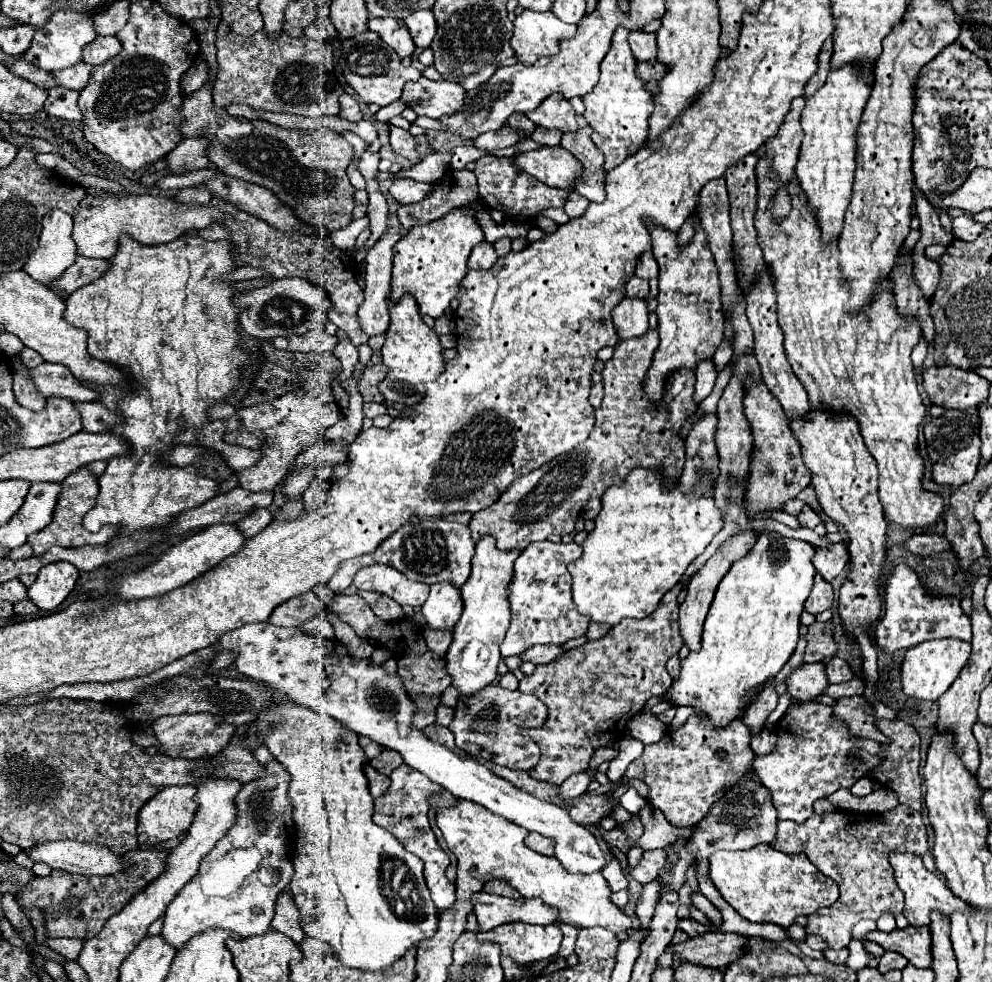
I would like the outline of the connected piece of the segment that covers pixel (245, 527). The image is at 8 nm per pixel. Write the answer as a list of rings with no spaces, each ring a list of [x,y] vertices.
[[[256,509],[252,511],[248,517],[244,517],[242,521],[238,521],[238,527],[240,531],[246,535],[246,537],[254,537],[256,533],[260,533],[266,525],[272,523],[272,513],[270,509]]]

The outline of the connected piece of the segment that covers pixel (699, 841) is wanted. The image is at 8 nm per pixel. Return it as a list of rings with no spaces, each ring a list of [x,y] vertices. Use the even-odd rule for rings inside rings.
[[[754,779],[740,781],[736,787],[724,793],[710,815],[696,825],[694,837],[688,841],[688,847],[698,853],[698,871],[708,873],[708,857],[718,849],[752,849],[760,843],[772,843],[776,837],[776,809],[772,809],[770,793]]]

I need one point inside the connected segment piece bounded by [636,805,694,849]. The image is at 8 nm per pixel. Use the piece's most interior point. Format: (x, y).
(658, 832)

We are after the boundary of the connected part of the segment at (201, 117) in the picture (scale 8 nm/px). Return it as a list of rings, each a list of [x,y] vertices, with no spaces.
[[[212,75],[208,77],[208,81],[202,89],[198,89],[196,93],[192,93],[184,99],[182,115],[184,115],[182,135],[184,137],[206,137],[210,141],[208,157],[216,165],[216,169],[220,169],[224,175],[232,175],[236,179],[256,183],[260,187],[270,189],[280,201],[290,205],[302,221],[312,221],[312,217],[320,215],[320,213],[334,217],[334,229],[342,229],[352,221],[356,189],[350,185],[346,169],[352,165],[354,149],[340,133],[336,133],[328,127],[322,127],[318,131],[300,135],[300,131],[296,131],[296,129],[284,129],[284,127],[272,125],[268,121],[252,123],[248,119],[232,117],[232,115],[228,115],[226,109],[216,107],[212,103]]]

